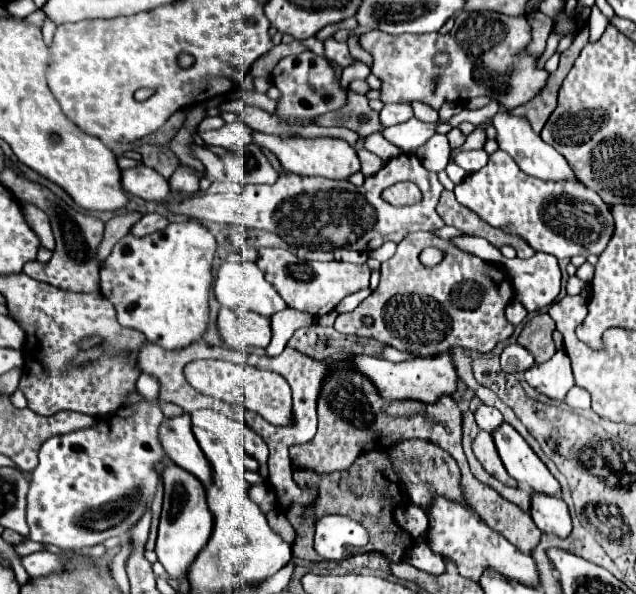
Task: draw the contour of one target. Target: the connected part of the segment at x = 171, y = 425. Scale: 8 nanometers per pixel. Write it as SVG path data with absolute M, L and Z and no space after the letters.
M179 415L179 417L167 417L159 427L159 443L165 451L165 455L193 473L203 485L211 483L211 465L205 459L193 431L191 431L191 415Z

